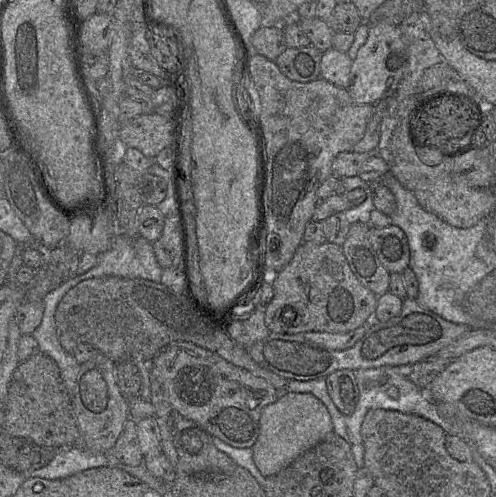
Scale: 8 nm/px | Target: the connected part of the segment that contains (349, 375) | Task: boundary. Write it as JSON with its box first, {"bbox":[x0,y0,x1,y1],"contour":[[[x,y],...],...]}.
{"bbox":[325,370,359,415],"contour":[[[336,370],[326,376],[325,380],[327,392],[337,409],[344,415],[352,414],[359,399],[355,371]]]}

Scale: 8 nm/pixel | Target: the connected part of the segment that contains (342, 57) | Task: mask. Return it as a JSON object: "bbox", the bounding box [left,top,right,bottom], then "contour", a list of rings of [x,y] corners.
{"bbox":[320,47,353,89],"contour":[[[334,47],[322,53],[320,62],[320,78],[330,83],[348,89],[353,60],[346,52]]]}

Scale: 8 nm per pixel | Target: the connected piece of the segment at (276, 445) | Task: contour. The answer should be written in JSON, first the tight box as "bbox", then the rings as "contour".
{"bbox":[253,393,333,477],"contour":[[[280,393],[279,398],[261,413],[260,433],[253,450],[253,461],[264,477],[272,477],[301,454],[317,445],[333,431],[326,406],[310,393]]]}

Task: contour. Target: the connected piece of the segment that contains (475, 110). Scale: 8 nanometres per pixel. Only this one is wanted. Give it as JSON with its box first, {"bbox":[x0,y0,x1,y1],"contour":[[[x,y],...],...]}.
{"bbox":[410,97,480,151],"contour":[[[441,97],[414,111],[410,120],[410,134],[415,147],[419,145],[453,151],[470,144],[479,119],[480,108],[474,101],[459,97]]]}

